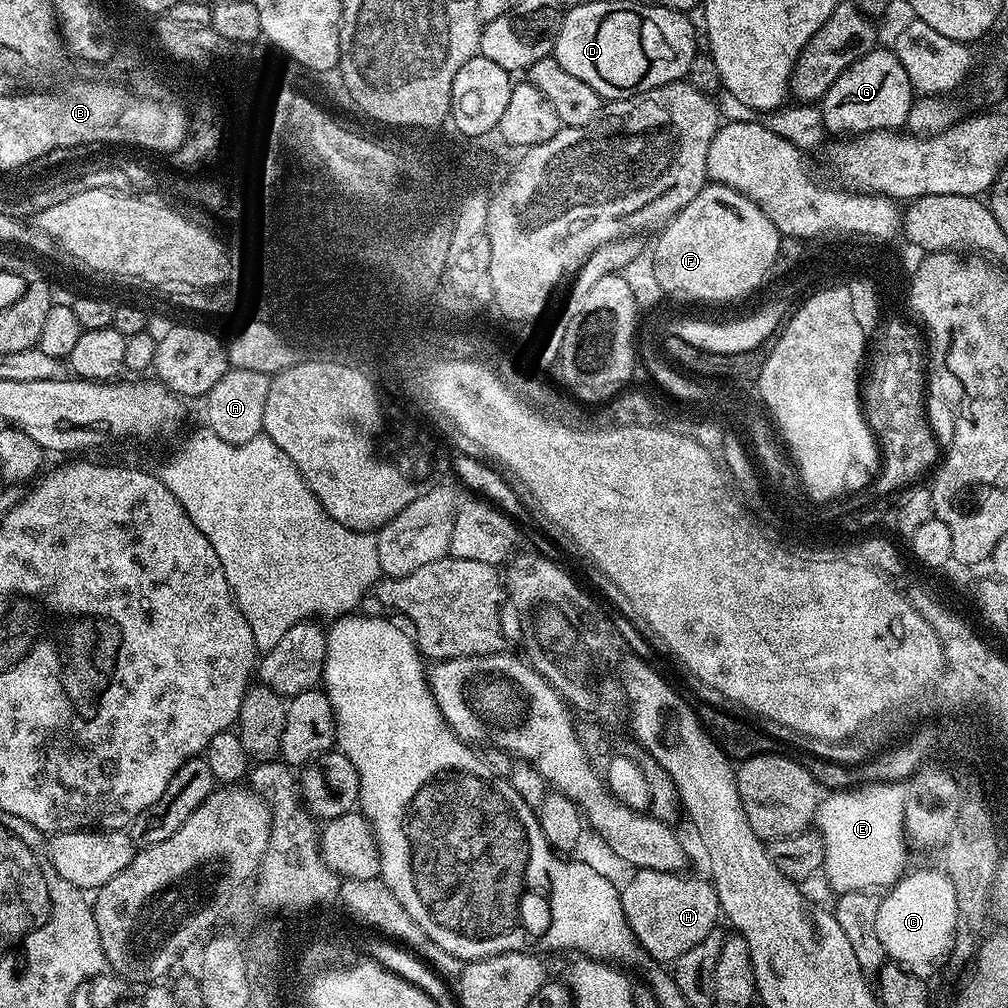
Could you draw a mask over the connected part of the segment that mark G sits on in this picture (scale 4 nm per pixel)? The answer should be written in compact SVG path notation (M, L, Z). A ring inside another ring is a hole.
M891 47L872 48L849 68L842 70L838 78L834 78L834 86L826 90L818 107L824 119L824 127L829 133L863 134L903 129L903 124L909 123L914 107L914 93L906 74L906 66L902 66Z

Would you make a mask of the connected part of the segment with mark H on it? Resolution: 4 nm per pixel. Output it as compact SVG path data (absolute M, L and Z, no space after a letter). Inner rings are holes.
M642 868L631 873L628 885L620 892L628 929L635 936L637 945L653 956L653 961L674 962L711 932L717 931L716 919L721 919L716 886L711 879L700 876L684 876L683 871L663 872Z

